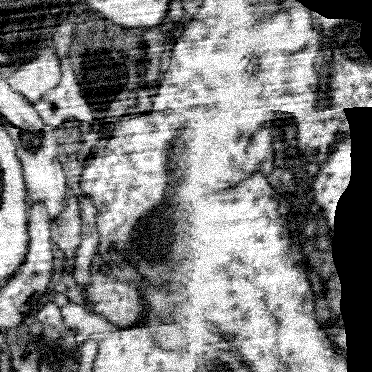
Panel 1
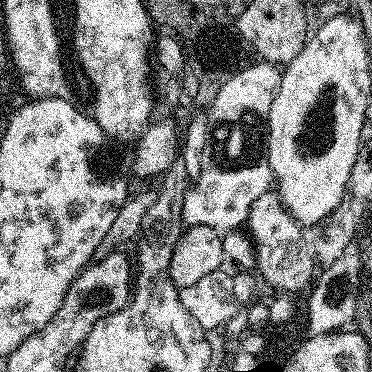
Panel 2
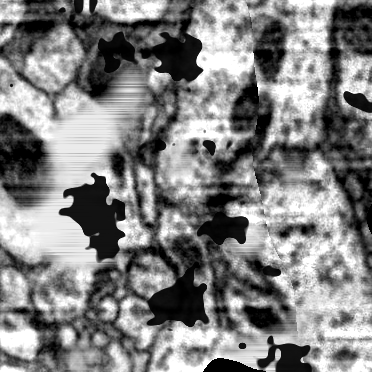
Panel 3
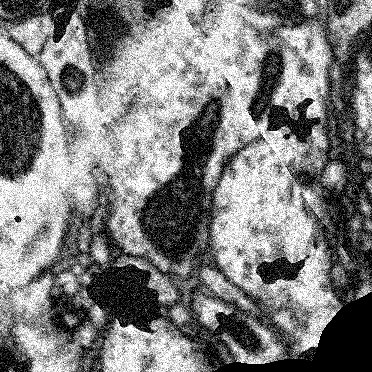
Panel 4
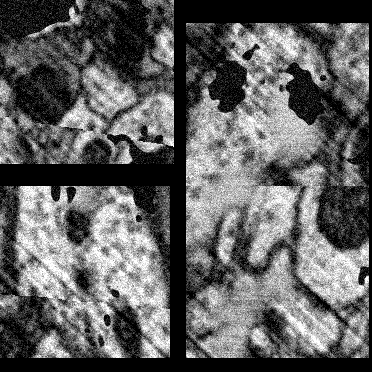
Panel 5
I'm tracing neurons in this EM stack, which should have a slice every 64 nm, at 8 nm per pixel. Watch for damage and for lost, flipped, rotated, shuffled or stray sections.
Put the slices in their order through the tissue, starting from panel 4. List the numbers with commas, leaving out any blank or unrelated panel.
4, 1, 5, 3, 2

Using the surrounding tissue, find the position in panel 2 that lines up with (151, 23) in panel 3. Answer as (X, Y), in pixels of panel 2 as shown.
(176, 1)

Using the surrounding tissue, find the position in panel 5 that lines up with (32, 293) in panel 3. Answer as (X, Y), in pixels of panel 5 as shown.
(338, 325)

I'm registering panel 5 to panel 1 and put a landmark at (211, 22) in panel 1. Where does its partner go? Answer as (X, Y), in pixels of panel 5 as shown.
(125, 220)

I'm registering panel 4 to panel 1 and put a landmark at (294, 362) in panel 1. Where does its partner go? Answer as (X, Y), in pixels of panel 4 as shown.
(306, 322)

